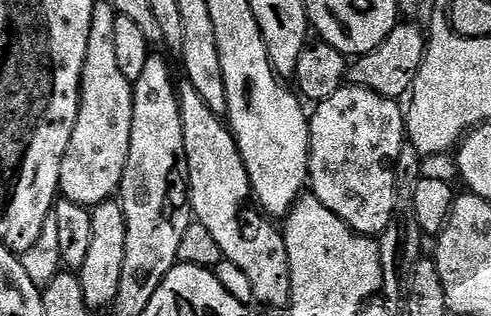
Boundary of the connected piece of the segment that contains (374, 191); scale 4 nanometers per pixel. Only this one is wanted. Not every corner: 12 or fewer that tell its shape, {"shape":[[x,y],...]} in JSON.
{"shape":[[399,100],[313,108],[308,187],[357,235],[395,214]]}

